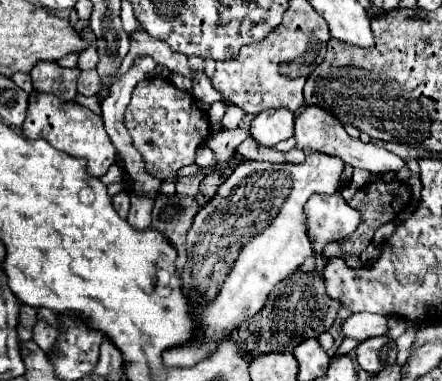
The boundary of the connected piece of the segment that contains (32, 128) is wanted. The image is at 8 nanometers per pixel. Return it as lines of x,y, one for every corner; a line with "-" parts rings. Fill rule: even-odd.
30,93
28,101
28,115
22,125
22,131
28,139
46,139
54,149
64,151
72,157
82,157
88,161
88,173
94,177
102,177
108,167
116,161
116,149
108,139
108,133
104,131
102,117
94,115
90,109
78,105
60,101
58,97
52,97
50,93

